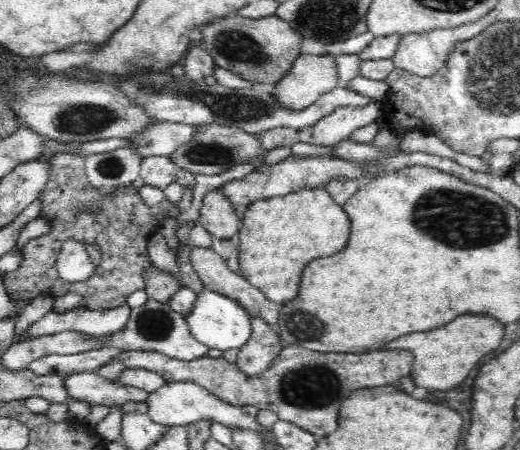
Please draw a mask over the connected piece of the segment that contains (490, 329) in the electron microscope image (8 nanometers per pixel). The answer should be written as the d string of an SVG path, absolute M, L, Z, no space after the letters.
M458 316L458 320L452 320L450 324L430 330L430 332L414 332L408 336L400 336L394 342L382 346L382 350L410 350L416 356L416 386L424 386L428 390L452 390L454 386L462 384L470 370L480 362L486 354L496 350L502 342L504 326L498 324L490 316Z

